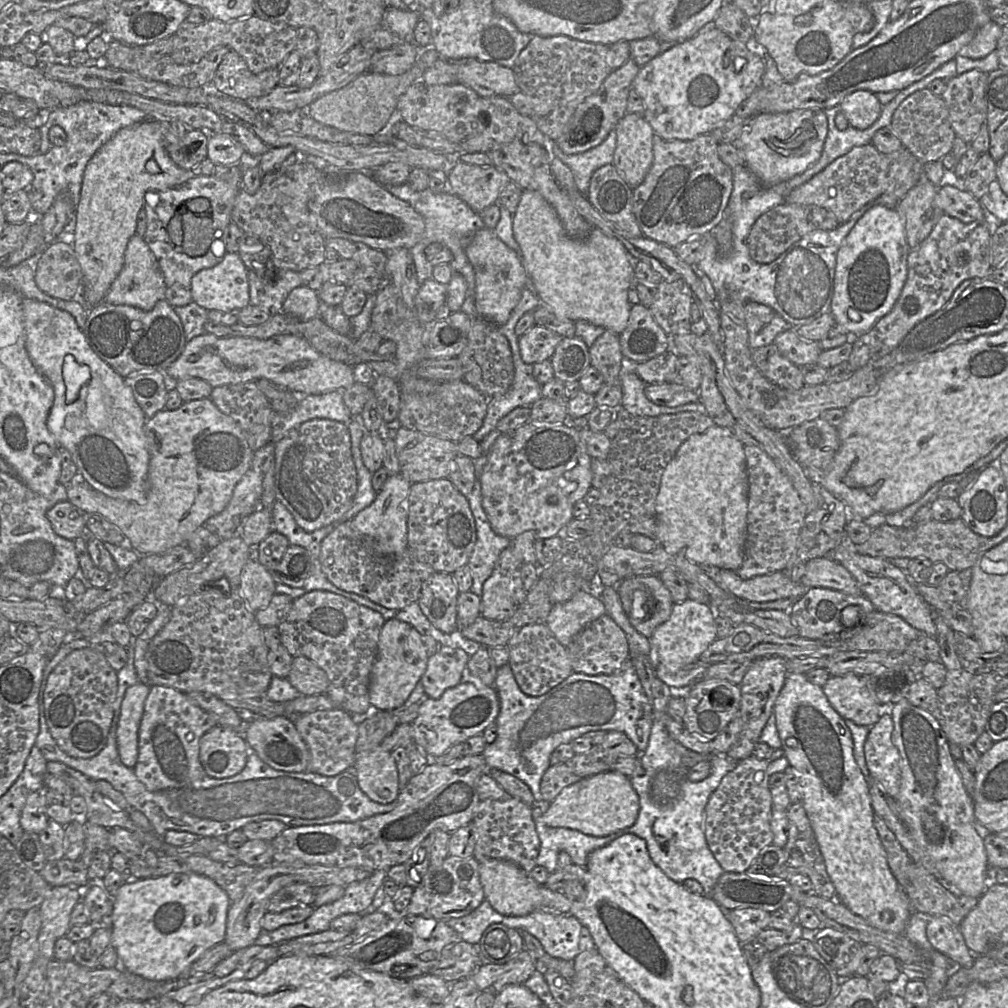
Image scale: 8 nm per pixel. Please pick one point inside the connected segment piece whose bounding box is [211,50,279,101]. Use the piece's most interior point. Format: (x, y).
(232, 77)

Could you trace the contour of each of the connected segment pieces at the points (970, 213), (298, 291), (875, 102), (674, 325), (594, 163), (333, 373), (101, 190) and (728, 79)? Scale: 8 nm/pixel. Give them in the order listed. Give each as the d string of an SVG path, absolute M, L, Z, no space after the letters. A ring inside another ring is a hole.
M951 184L938 187L935 202L944 214L964 223L984 221L988 217L978 199L967 190L959 189Z
M306 286L294 288L285 299L282 312L300 321L319 316L320 298L318 293Z
M857 90L842 100L839 109L847 118L850 126L864 130L879 118L882 104L875 93Z
M683 280L661 281L649 309L667 335L691 333L691 305L693 297Z
M611 130L598 146L578 154L566 154L555 141L550 140L550 154L558 157L570 168L577 189L585 196L593 172L601 166L613 163L615 147L616 133L614 130Z
M204 333L186 342L181 355L163 372L173 382L198 378L212 388L267 379L297 395L319 395L344 391L353 386L353 367L328 358L315 350L304 338L276 335L268 339L217 337Z
M146 119L139 123L133 124L131 126L125 127L119 130L109 141L107 141L91 158L88 162L83 175L82 187L80 192L79 200L76 204L74 212L74 230L70 233L68 237L62 237L70 239L70 243L73 246L74 252L76 254L77 260L80 264L82 270L82 288L81 294L79 295L79 300L82 301L86 307L94 307L104 300L111 284L115 278L120 273L124 264L124 255L126 251L129 239L136 234L137 227L137 217L139 212L144 206L144 196L148 191L163 191L167 189L179 189L188 180L195 177L191 170L185 170L178 167L170 158L166 148L165 148L165 129L161 126L161 123L155 121L154 119Z
M706 24L693 38L675 43L640 67L632 88L643 100L642 117L650 124L654 133L665 140L689 140L710 133L733 116L736 108L761 86L764 72L763 58L751 52L746 44L732 39L716 28L715 24ZM737 57L746 59L746 64L740 71L734 68Z

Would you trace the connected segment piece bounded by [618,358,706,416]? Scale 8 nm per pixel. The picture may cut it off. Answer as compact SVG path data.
M624 358L618 379L623 393L621 406L628 412L638 416L658 416L660 414L674 414L683 411L706 414L705 407L700 401L676 407L666 407L651 402L644 394L646 384L634 371L634 364L636 363Z

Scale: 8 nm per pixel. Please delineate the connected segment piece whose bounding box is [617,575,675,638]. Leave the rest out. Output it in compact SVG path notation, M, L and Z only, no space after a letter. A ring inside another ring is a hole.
M658 575L626 577L617 585L617 592L622 598L622 595L631 594L638 588L645 588L645 596L642 595L642 601L644 599L645 602L643 619L634 616L633 613L627 615L633 627L650 638L654 630L669 619L675 603ZM646 617L648 617L647 625L645 625Z

